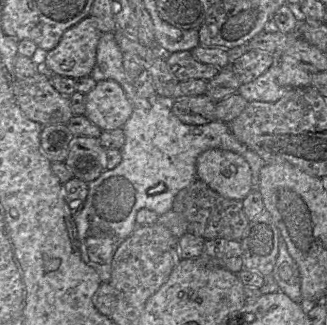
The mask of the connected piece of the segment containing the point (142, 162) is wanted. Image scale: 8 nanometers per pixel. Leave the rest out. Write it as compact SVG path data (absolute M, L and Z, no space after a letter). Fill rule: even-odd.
M102 33L97 45L96 63L90 74L96 82L101 80L118 82L133 105L130 117L122 126L125 135L124 145L120 149L122 160L115 168L104 170L99 177L88 183L86 199L78 210L73 211L81 257L88 266L96 270L102 282L110 281L114 253L138 226L136 213L142 208L152 210L159 216L170 211L177 193L197 179L196 161L201 153L209 149L221 149L240 154L249 163L255 181L266 164L258 154L236 139L227 123L215 120L205 125L184 124L170 108L170 101L176 99L162 99L160 96L149 99L140 97L124 71L122 53L114 33ZM159 183L164 183L166 188L163 192L157 193L156 185Z

